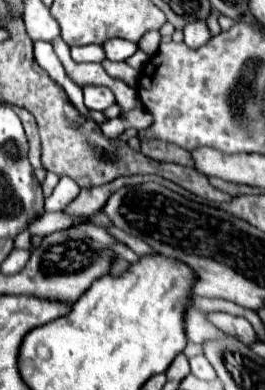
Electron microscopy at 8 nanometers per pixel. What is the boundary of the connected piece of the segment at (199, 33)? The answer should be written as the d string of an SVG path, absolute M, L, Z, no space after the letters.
M205 20L188 23L187 27L183 29L183 35L184 42L187 46L194 49L205 45L205 43L207 43L207 39L211 37L211 33Z

